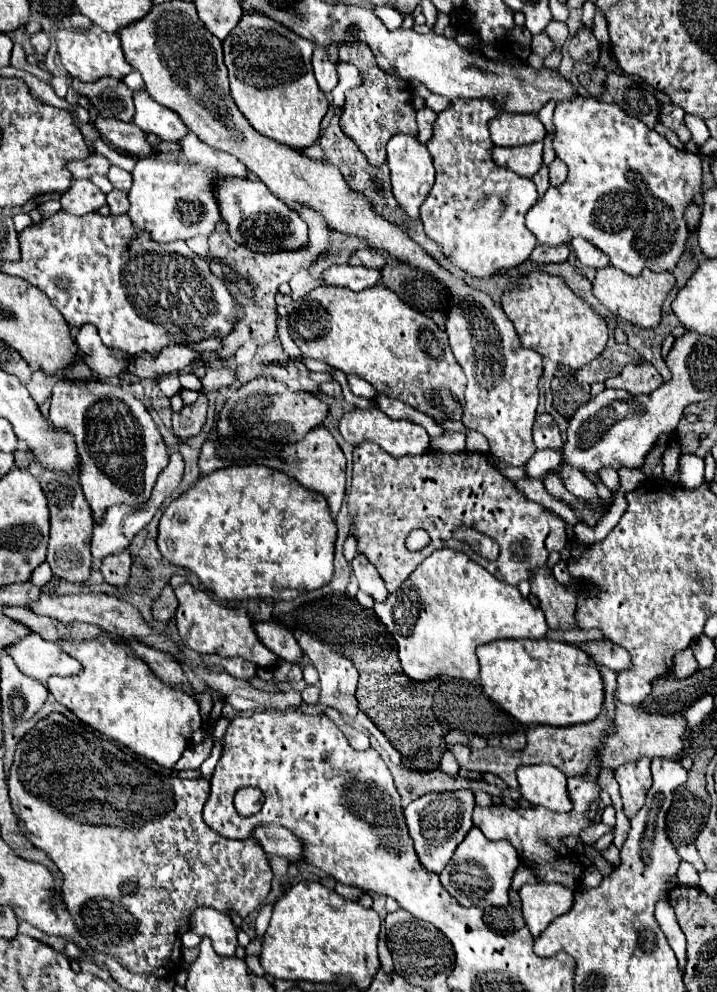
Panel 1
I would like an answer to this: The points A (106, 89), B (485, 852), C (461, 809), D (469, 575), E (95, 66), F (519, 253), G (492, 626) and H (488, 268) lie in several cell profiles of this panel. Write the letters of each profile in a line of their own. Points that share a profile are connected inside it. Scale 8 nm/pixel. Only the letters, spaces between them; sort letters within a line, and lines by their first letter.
A
B
C
D G
E
F H

